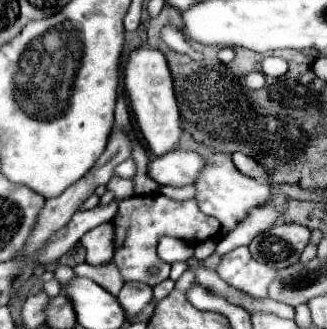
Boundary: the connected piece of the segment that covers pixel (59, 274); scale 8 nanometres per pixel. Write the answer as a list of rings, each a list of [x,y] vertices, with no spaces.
[[[57,267],[57,269],[55,269],[55,279],[57,279],[63,287],[67,287],[67,283],[71,283],[75,277],[77,277],[77,275],[75,275],[75,271],[73,271],[71,267]]]

